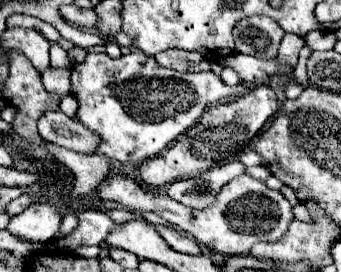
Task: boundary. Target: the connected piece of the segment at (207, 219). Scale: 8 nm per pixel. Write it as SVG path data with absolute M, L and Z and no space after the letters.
M113 174L111 178L105 178L105 182L97 188L99 198L103 200L115 200L125 206L129 206L135 212L151 210L171 222L173 226L179 226L179 230L191 234L199 244L205 244L211 250L217 250L221 254L229 256L241 256L249 254L251 246L257 242L275 242L287 234L289 222L293 216L293 206L287 202L287 198L279 190L267 188L265 182L251 178L247 174L231 180L219 190L219 196L215 196L215 204L211 208L195 210L187 208L169 196L155 196L149 192L143 192L137 182L125 178L123 174Z

